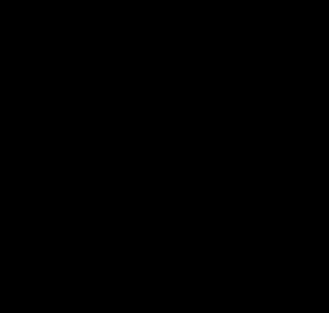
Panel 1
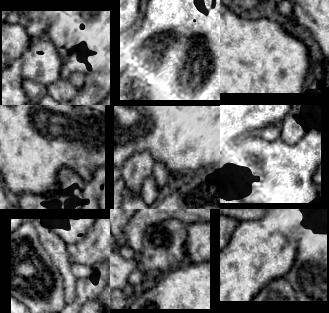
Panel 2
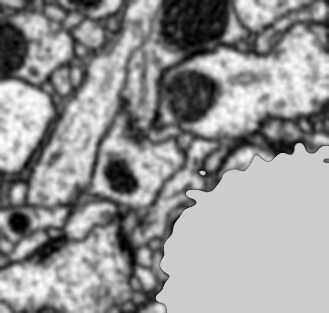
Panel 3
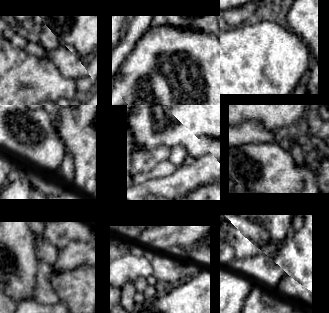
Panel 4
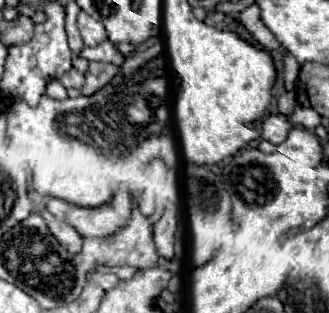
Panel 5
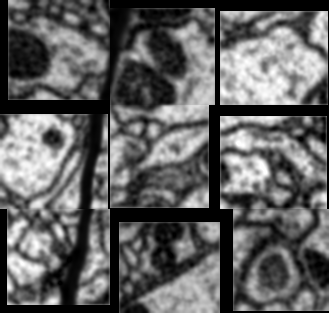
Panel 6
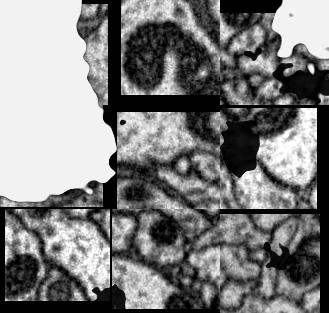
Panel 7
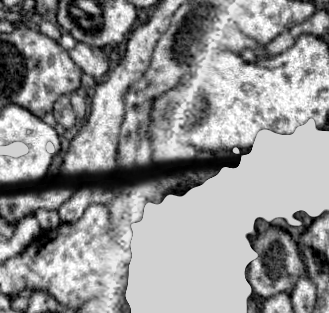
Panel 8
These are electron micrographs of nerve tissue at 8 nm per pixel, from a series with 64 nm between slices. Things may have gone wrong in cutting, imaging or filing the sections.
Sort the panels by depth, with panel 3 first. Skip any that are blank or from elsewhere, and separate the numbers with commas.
3, 8, 6, 4, 7, 2, 5

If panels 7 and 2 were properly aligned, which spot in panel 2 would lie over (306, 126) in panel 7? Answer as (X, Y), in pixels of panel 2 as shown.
(11, 127)

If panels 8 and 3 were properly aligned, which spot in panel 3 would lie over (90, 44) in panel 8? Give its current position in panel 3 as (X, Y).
(88, 19)

